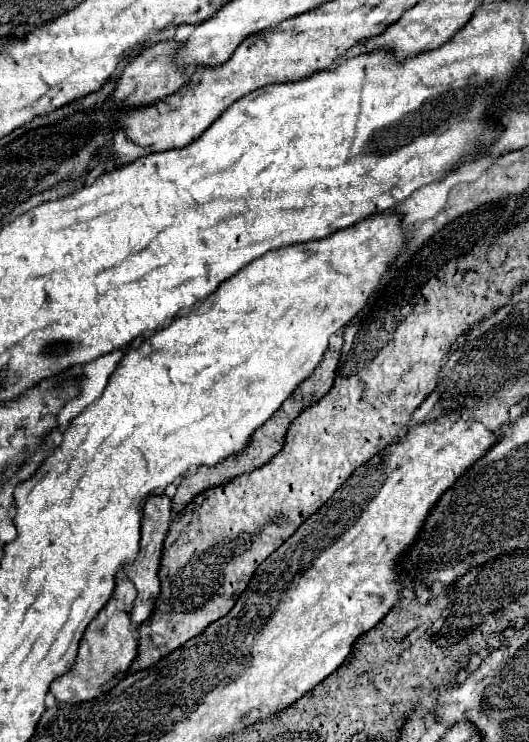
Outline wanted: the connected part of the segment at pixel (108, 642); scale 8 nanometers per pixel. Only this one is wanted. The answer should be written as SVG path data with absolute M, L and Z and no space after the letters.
M119 574L115 578L113 596L103 606L103 610L93 618L93 622L87 626L81 638L75 666L71 668L69 674L65 672L51 684L51 692L59 702L81 704L81 702L93 700L105 690L113 688L127 674L133 658L137 656L137 636L133 634L133 626L131 626L131 606L133 606L135 594L137 592L131 580Z

